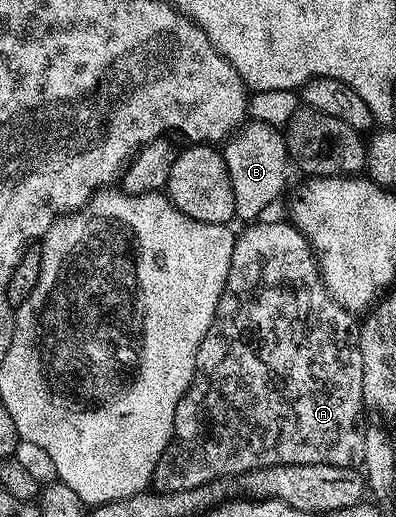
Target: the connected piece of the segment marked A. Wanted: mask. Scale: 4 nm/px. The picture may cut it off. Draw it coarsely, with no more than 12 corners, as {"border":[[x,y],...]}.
{"border":[[250,223],[153,488],[361,466],[360,321]]}

